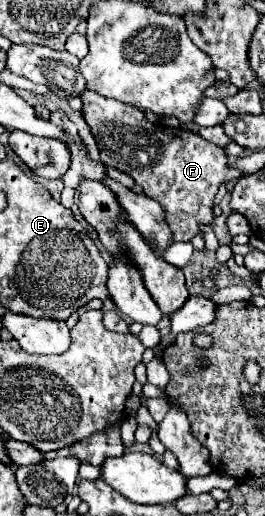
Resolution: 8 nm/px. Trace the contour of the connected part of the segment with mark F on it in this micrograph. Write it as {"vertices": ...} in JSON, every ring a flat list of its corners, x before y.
{"vertices":[[85,90,83,116,87,118,101,150,101,162,133,176,143,192,157,200,165,210,173,242,189,242,201,234,201,224,213,222,213,198,223,182,238,180,243,174,227,167,225,148,203,140,185,128,167,128,147,120,147,116,129,104,97,96]]}

